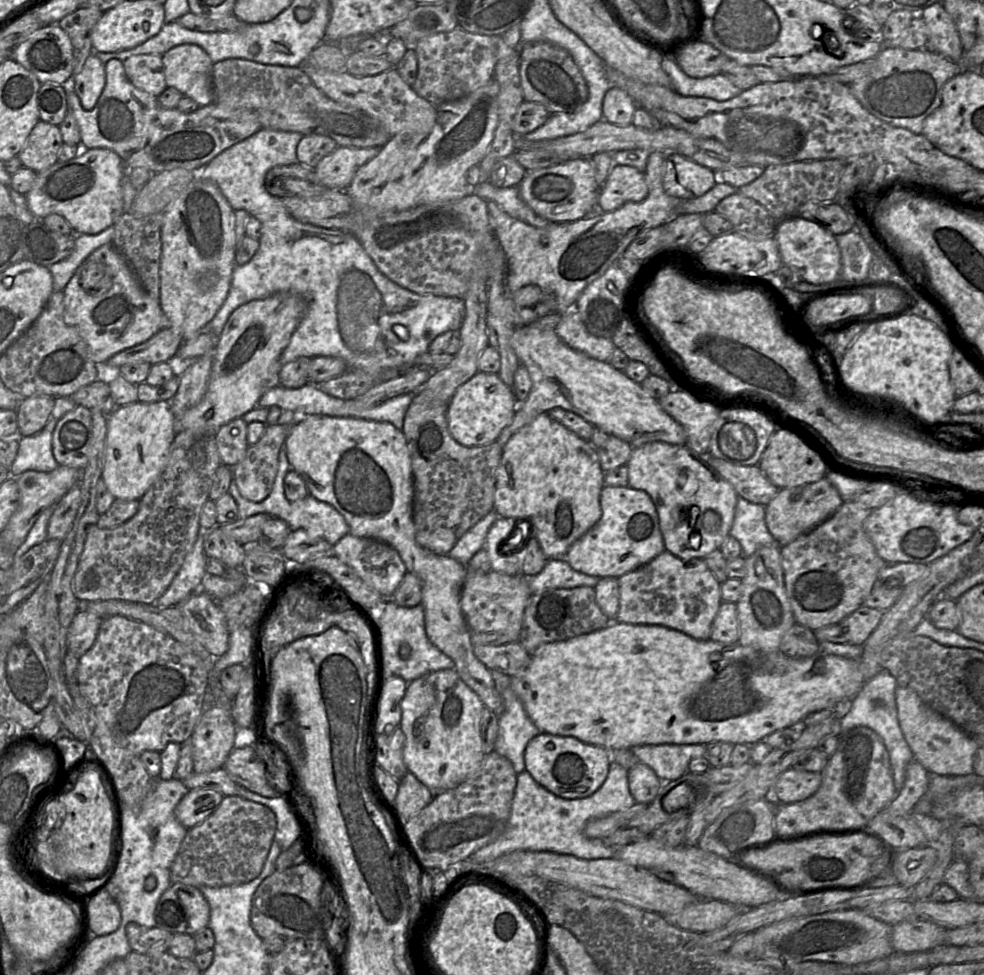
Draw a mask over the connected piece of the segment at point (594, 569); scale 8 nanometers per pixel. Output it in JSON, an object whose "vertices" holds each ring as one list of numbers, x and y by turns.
{"vertices":[[605,485,600,494,600,507,599,521,574,541,563,557,575,571,599,578,619,578,665,551,656,508,646,492,629,486]]}

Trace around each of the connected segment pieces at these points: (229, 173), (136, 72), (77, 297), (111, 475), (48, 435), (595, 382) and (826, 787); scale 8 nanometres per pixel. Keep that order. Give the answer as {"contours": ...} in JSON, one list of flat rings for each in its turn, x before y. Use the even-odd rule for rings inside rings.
{"contours":[[[261,129,224,150,207,163,202,172,201,169,193,170,196,178,215,183,234,210,246,210,262,224,259,250,248,263,235,266,228,296,210,321,212,333,216,338,212,351,215,351,223,328,235,309,252,300,265,299,282,292,293,292,306,298,308,309,281,354,282,365,302,356,330,356,344,360,350,370,363,370,367,373,417,366,412,363,418,356,428,352,434,338,448,330,460,330,466,313,464,298,418,294,403,288,378,270,353,234,318,227,293,218,281,198,269,194,266,190,265,176,275,166,298,162,297,146,302,138,303,135,297,132]],[[133,55,123,61,129,81,138,89,158,97,168,87,161,55]],[[111,243,94,250,80,264,63,293,64,321,77,328,95,363,106,363,114,354,141,344,157,332,170,327,160,302,145,293,127,260],[93,263,105,264,106,276,111,277,112,285,105,293,97,292,101,288,99,282,90,291,81,286,81,275,85,266]],[[137,401,116,407,109,414,101,479,115,499,141,499,167,465,175,436,170,401]],[[50,417,39,433,20,437,18,452,10,468,11,476,18,477,28,470,51,472,59,466,52,452,52,434,57,421]],[[518,326,512,333,510,343,520,364,528,369,532,388,527,399,519,403,512,422,496,440,502,447,519,429,554,408,576,413,594,427,628,442,633,448,655,441,686,445,686,432,682,425,668,415,658,400,651,397,640,384,608,362,570,348,560,340,555,330]],[[857,726,845,732,838,732,838,739,836,751,821,771,822,782,818,790,805,800,775,807,776,834,794,834,816,828,867,828,871,819,897,795,888,751,875,731,865,726]]]}

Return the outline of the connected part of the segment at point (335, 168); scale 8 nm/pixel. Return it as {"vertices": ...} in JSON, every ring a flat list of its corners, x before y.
{"vertices":[[338,146,314,168,319,182,328,189,345,190,358,169,374,158,381,147]]}

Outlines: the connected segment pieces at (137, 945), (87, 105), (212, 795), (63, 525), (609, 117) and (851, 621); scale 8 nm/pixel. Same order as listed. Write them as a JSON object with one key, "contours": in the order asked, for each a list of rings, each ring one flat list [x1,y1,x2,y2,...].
{"contours":[[[130,922,126,926,126,935,132,951,159,957,168,952,174,934,159,926,147,928]],[[92,53,80,73,74,75,75,92,85,110,91,110,105,87,105,64]],[[192,789,177,804,174,813,187,829,202,823,221,804,224,796,212,789]],[[76,485,56,503,47,526,48,539,62,541,73,524,80,502,81,492,79,486]],[[611,86,603,100,603,119,616,125,632,124,636,102,624,90]],[[862,605,838,624,849,644,862,646,880,623,883,614,882,610]]]}

